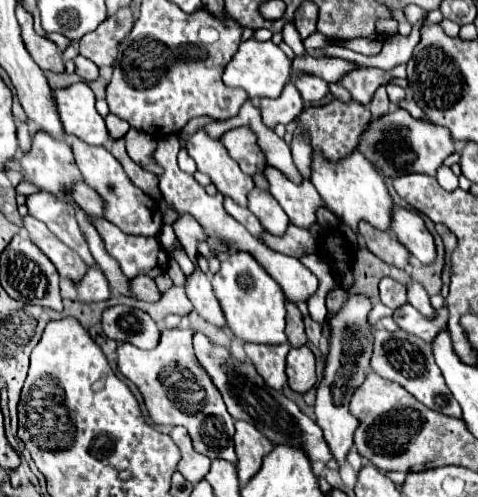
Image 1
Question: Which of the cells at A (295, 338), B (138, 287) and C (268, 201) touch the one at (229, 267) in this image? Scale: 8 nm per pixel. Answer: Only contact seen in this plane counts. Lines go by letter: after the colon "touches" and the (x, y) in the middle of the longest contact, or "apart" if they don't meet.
A: touches (284, 321)
B: apart
C: apart

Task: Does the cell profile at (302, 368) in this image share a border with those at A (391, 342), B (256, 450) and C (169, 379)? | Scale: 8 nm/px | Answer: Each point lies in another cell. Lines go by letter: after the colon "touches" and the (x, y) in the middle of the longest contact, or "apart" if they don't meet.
A: apart
B: apart
C: apart

